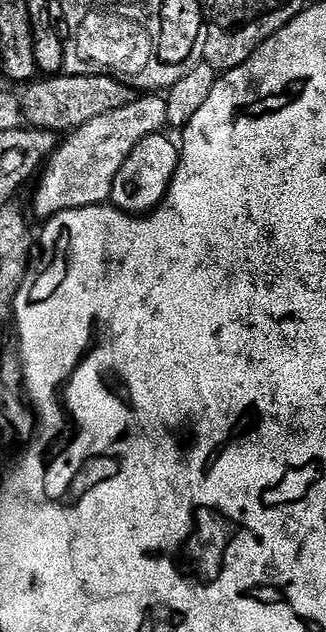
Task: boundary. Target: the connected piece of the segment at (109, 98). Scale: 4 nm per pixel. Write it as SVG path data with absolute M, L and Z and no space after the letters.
M47 74L30 81L24 88L27 89L19 100L19 108L27 119L24 121L32 128L44 128L56 134L70 134L85 126L85 122L93 122L93 118L101 118L101 114L109 114L109 110L117 110L133 98L130 86L101 74Z

